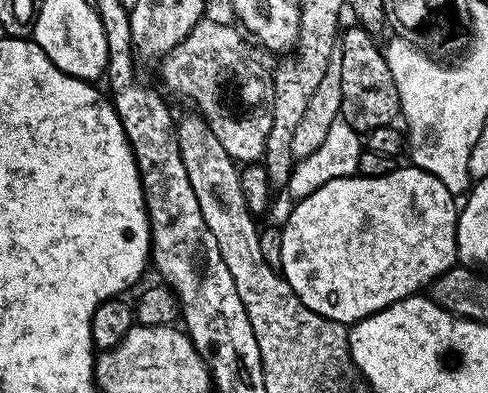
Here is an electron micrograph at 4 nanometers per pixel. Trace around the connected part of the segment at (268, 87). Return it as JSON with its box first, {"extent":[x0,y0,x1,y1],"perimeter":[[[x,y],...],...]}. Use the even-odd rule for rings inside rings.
{"extent":[158,19,274,162],"perimeter":[[[211,19],[198,22],[194,31],[163,57],[158,70],[165,87],[196,108],[193,110],[203,117],[233,161],[259,162],[266,135],[270,135],[270,119],[274,119],[274,83],[270,69],[252,57],[240,38],[241,30],[232,25]]]}

